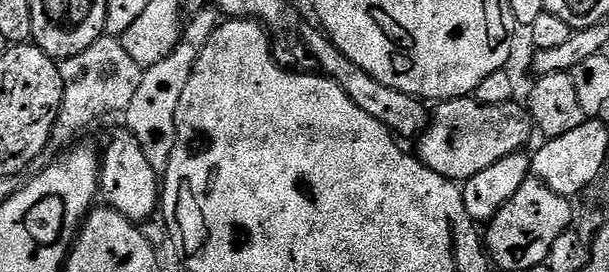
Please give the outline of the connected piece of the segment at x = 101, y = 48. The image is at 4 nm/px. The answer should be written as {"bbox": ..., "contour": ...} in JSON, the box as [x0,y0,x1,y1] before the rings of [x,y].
{"bbox":[31,34,143,172],"contour":[[[104,34],[97,39],[87,50],[80,54],[70,56],[66,60],[59,61],[61,82],[65,86],[60,110],[54,123],[49,142],[44,150],[31,164],[33,171],[39,172],[48,167],[55,157],[64,152],[72,141],[86,126],[106,114],[125,113],[125,110],[137,87],[140,86],[140,78],[143,69],[128,55],[121,39]]]}

